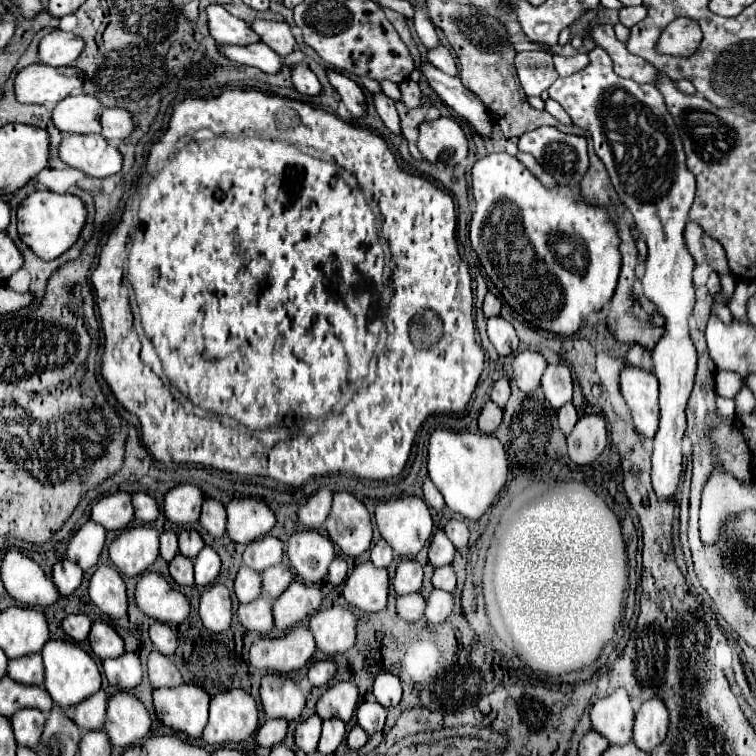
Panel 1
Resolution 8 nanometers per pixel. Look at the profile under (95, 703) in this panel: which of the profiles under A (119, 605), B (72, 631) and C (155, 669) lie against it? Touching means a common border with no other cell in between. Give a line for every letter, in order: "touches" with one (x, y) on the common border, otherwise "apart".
A: apart
B: apart
C: apart

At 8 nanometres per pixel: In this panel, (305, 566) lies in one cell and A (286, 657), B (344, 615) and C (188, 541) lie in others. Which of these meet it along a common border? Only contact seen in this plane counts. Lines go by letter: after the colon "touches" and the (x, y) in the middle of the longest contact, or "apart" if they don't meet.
A: apart
B: apart
C: apart

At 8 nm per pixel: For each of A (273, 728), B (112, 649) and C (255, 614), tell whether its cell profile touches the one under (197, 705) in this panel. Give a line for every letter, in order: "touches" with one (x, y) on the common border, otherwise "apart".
A: apart
B: apart
C: apart

